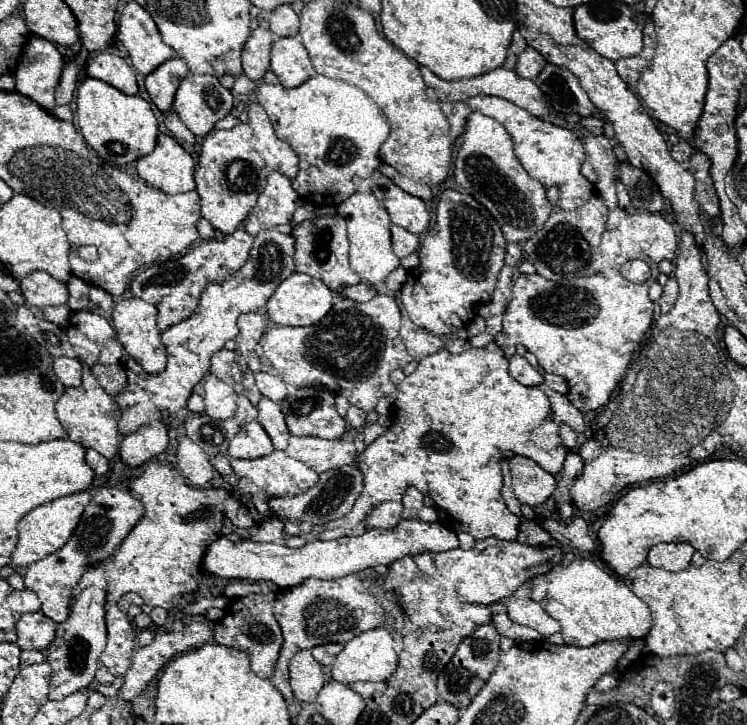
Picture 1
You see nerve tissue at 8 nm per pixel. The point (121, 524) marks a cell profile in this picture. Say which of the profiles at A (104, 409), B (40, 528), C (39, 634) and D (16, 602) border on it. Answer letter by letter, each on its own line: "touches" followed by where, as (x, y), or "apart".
A: apart
B: touches (69, 536)
C: touches (48, 616)
D: touches (36, 594)

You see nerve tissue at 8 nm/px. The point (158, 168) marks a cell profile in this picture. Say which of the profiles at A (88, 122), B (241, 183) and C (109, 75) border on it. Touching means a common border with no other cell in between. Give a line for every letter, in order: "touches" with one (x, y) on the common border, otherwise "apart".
A: touches (150, 151)
B: touches (194, 179)
C: apart

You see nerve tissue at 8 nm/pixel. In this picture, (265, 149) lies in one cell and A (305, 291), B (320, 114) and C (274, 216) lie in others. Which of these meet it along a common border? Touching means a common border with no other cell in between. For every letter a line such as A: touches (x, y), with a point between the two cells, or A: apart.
A: apart
B: touches (278, 135)
C: touches (282, 172)

